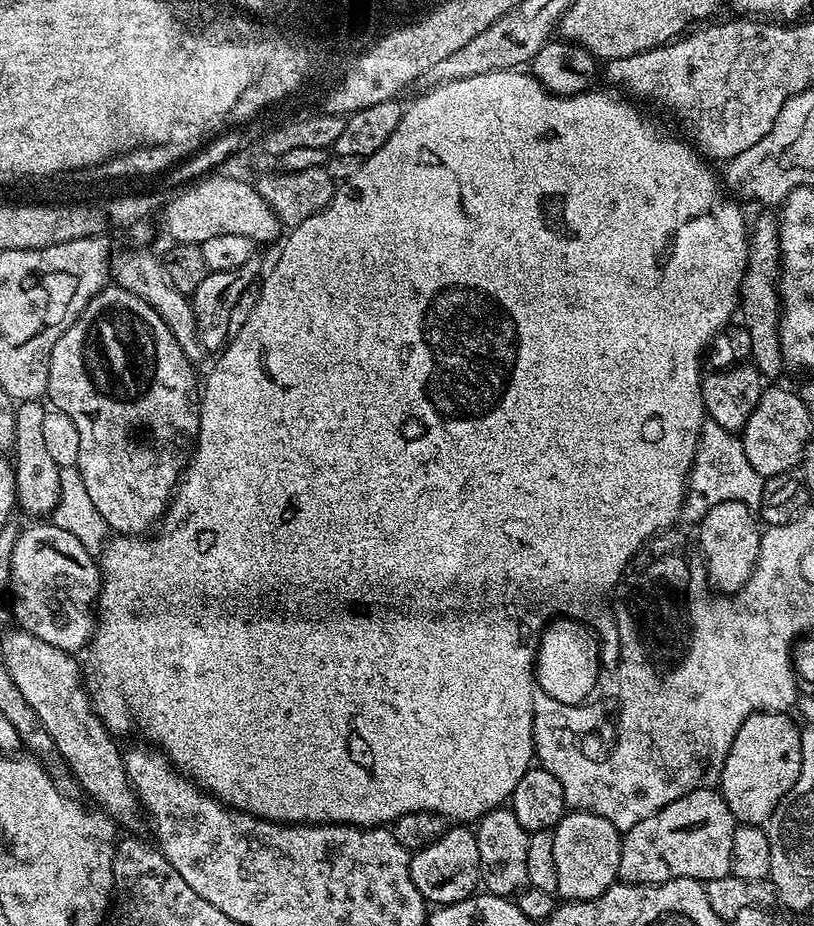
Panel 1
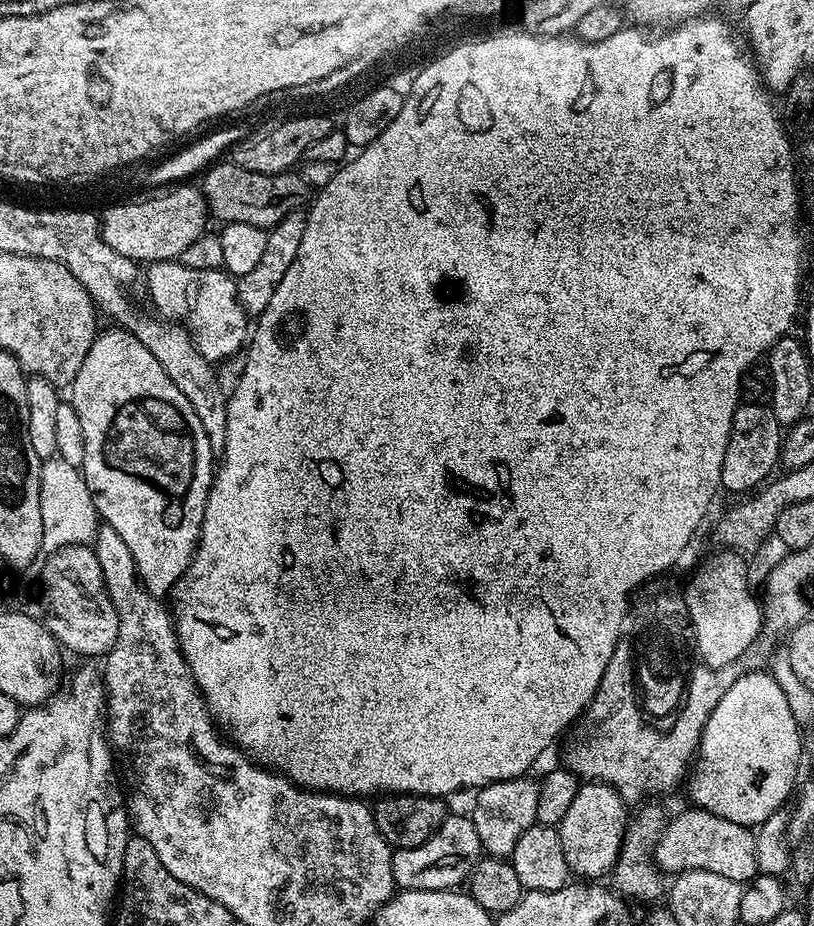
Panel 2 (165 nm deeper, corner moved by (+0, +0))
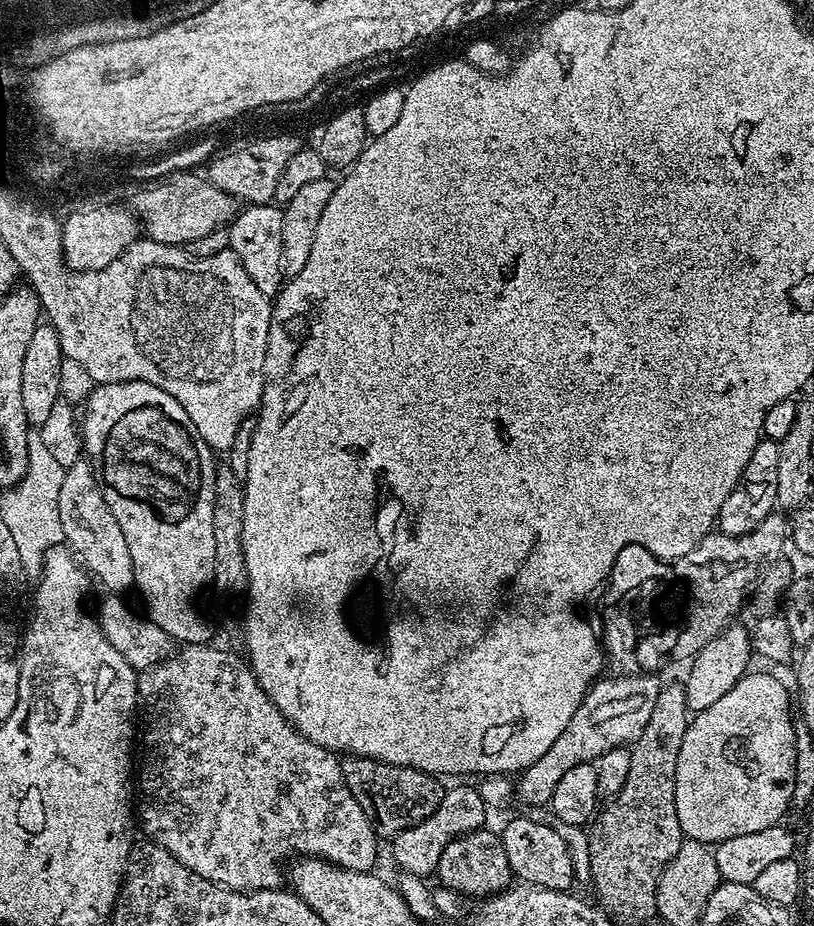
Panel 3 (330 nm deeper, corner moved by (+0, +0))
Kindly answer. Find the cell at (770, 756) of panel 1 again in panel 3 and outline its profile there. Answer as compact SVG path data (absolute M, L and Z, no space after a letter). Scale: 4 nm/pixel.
M749 671L714 706L706 706L689 719L682 750L678 750L674 782L678 822L685 837L715 846L742 834L777 827L792 808L795 761L796 730L788 714L788 692L783 682L768 672Z

